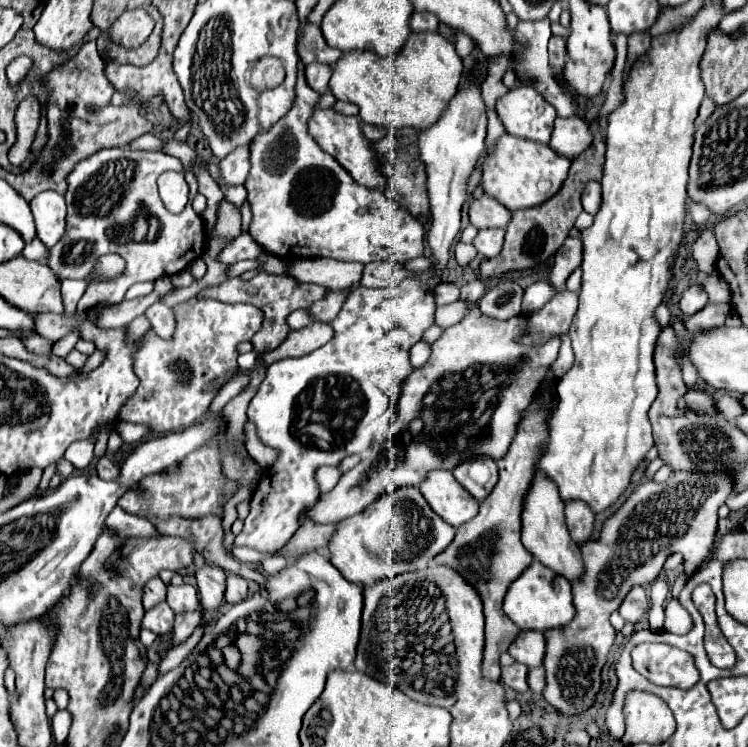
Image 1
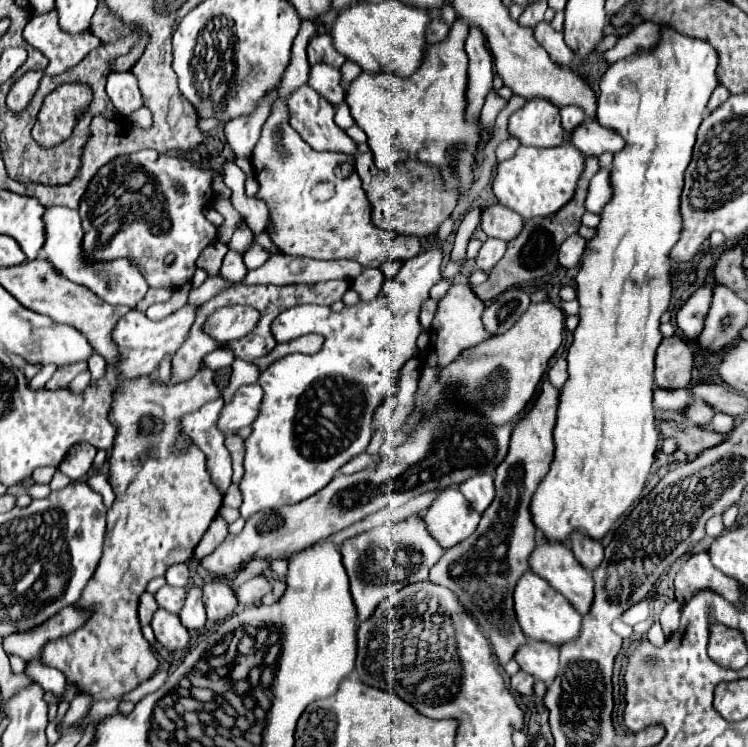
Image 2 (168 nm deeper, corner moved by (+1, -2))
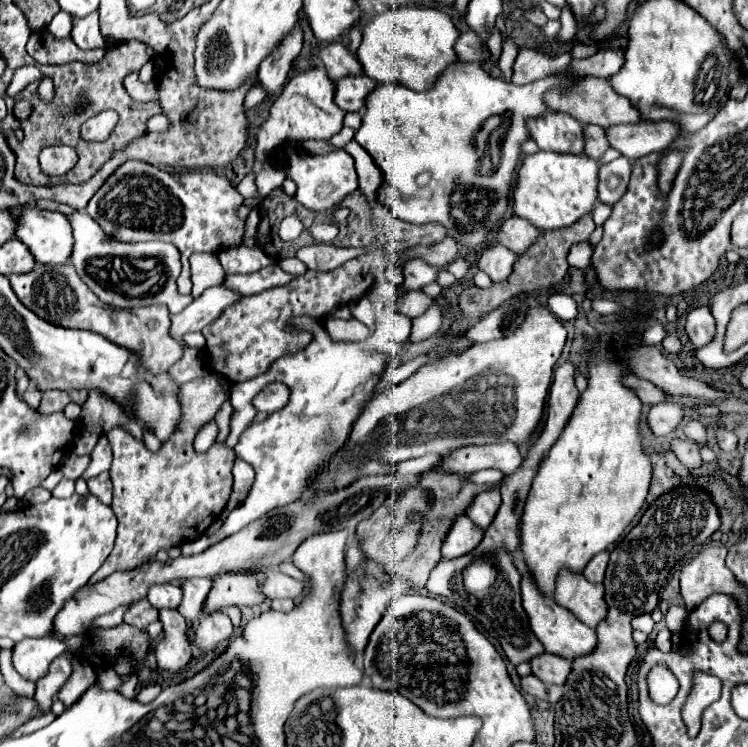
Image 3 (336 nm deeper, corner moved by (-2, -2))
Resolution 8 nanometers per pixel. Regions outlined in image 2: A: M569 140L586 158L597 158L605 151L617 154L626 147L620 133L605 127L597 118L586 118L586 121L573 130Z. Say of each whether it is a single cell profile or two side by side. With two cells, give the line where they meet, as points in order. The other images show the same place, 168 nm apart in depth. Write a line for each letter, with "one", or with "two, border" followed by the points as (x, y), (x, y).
A: one

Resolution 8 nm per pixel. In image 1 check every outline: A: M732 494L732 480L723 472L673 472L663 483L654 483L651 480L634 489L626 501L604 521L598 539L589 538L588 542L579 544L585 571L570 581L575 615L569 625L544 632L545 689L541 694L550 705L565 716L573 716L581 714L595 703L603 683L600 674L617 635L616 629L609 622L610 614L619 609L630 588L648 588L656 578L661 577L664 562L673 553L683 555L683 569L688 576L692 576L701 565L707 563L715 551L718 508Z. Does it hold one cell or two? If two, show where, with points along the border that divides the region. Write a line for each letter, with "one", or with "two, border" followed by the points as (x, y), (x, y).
A: one

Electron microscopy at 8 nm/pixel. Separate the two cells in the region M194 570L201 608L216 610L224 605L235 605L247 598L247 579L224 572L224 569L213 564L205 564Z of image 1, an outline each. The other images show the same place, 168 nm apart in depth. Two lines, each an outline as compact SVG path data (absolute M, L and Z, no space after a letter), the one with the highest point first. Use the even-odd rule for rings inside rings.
M213 564L194 568L201 608L216 610L224 607L225 581L227 572Z
M227 573L224 593L226 606L235 605L235 603L247 598L249 589L247 581L247 579L243 579L243 577L240 577L239 575Z

